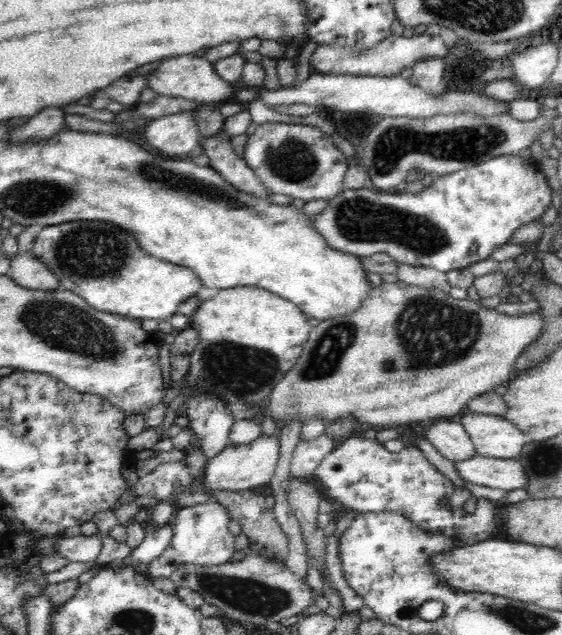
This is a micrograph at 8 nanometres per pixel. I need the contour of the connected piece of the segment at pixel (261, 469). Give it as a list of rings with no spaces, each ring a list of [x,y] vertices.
[[[279,429],[272,436],[262,434],[257,440],[244,445],[230,445],[217,455],[210,457],[205,465],[203,477],[193,479],[188,490],[183,493],[203,491],[209,495],[211,491],[247,491],[247,489],[266,490],[268,482],[273,478],[278,462],[279,442],[281,433]]]

